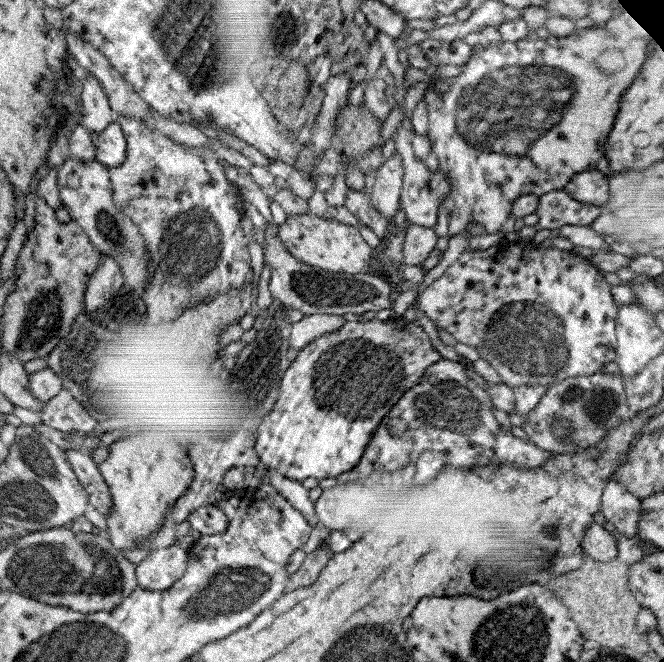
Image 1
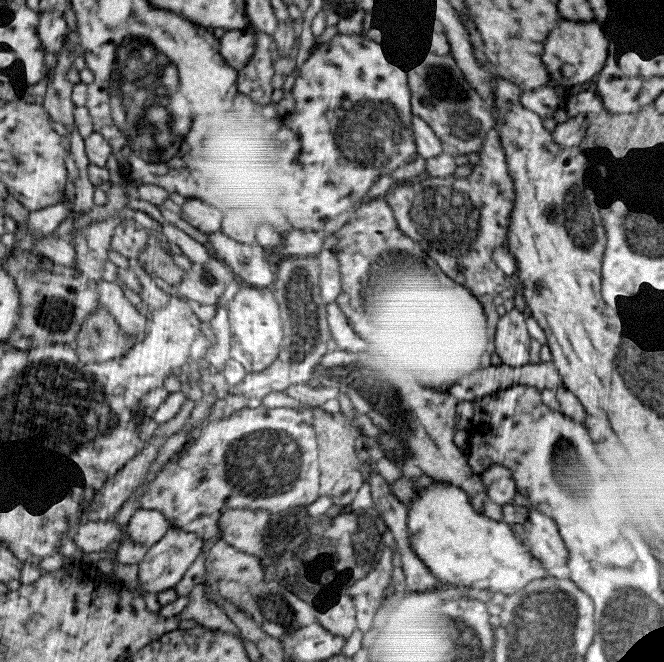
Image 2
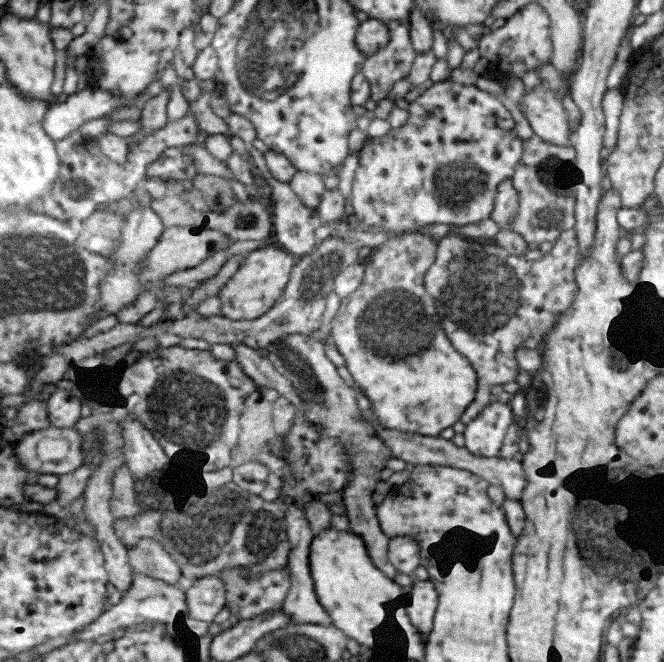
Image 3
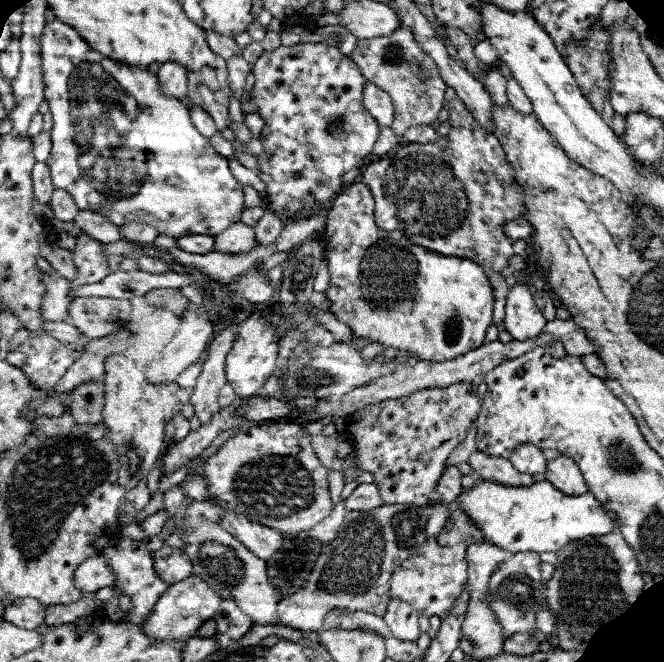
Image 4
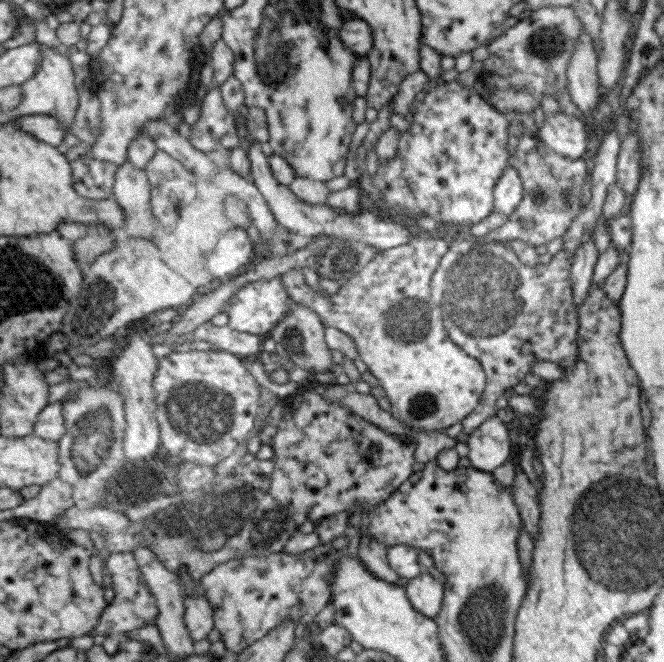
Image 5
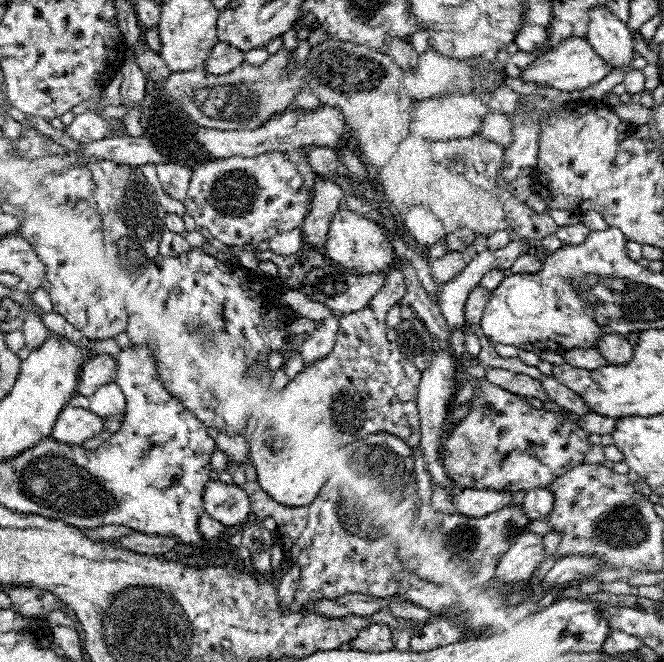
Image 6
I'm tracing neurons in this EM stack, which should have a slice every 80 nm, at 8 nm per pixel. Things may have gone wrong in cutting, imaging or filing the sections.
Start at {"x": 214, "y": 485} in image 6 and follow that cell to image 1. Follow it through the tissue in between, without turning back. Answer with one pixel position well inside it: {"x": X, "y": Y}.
{"x": 337, "y": 508}

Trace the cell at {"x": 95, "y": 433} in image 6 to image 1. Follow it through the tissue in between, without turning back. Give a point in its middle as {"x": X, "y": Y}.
{"x": 165, "y": 567}

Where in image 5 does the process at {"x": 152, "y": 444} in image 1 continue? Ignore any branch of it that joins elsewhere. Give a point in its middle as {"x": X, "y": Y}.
{"x": 379, "y": 615}

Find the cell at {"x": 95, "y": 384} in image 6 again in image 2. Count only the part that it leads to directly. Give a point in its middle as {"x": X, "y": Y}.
{"x": 392, "y": 396}

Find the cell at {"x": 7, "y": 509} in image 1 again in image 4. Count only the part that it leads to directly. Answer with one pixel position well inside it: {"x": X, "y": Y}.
{"x": 516, "y": 588}

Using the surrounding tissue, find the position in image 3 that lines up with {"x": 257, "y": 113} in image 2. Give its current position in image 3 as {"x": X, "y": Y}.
{"x": 368, "y": 104}

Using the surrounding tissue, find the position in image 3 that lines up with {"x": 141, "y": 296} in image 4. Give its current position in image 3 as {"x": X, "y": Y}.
{"x": 209, "y": 179}

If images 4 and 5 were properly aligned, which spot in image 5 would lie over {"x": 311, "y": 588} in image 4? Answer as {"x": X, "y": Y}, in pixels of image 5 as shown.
{"x": 145, "y": 518}

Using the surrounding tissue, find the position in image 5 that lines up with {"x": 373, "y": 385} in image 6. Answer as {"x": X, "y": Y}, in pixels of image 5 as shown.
{"x": 393, "y": 293}

